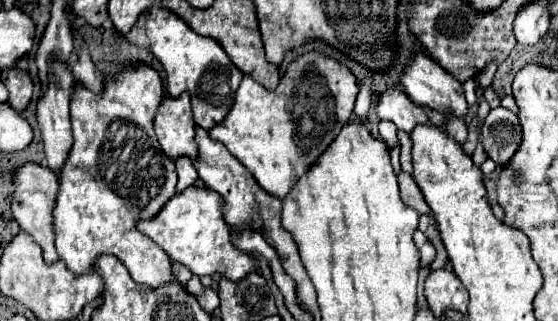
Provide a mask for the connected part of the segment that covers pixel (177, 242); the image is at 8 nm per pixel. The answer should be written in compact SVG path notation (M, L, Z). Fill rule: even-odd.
M190 186L184 190L184 194L174 196L156 218L138 222L138 230L154 240L174 262L184 264L192 274L212 276L218 272L224 278L238 282L250 272L258 270L258 264L254 258L238 252L238 248L230 244L230 230L226 228L222 208L224 200L214 190Z

